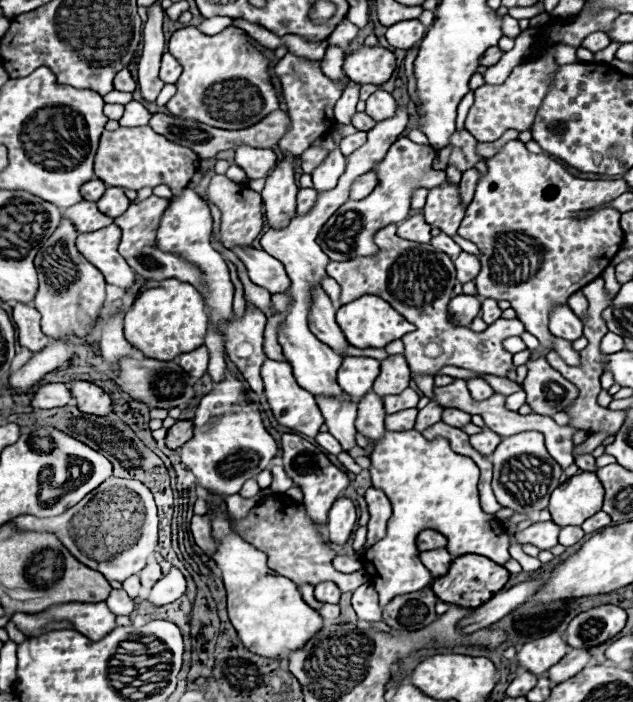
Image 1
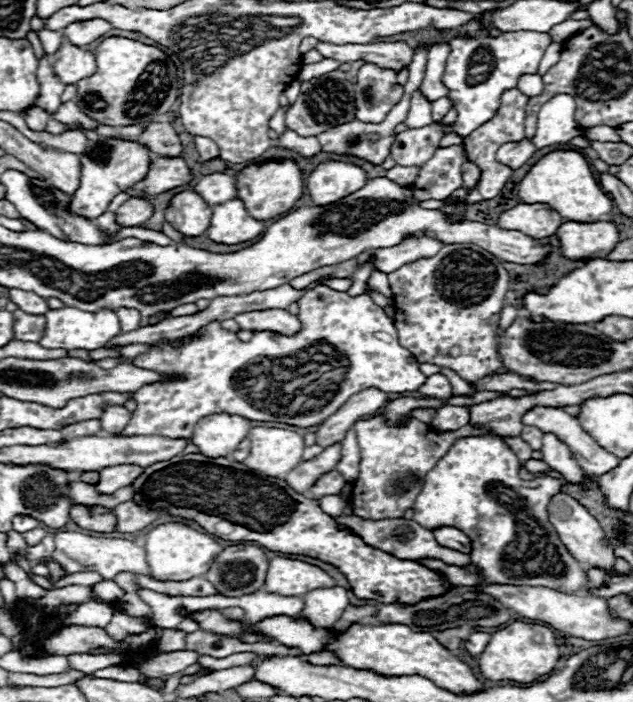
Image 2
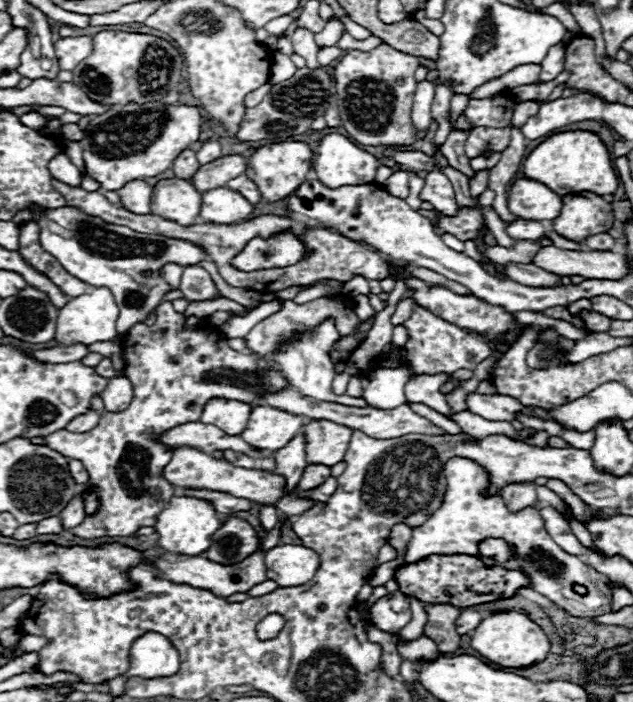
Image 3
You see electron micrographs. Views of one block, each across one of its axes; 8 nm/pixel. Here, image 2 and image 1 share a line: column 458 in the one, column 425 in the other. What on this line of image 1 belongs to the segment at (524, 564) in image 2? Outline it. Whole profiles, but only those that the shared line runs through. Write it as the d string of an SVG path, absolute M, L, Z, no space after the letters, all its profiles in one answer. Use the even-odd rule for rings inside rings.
M386 430L382 442L374 446L370 460L372 486L384 490L392 502L392 518L388 520L386 536L362 556L364 570L378 590L380 606L386 606L394 596L422 590L431 583L433 578L422 566L416 548L416 536L422 530L446 534L452 556L478 554L496 564L510 560L510 536L494 516L480 508L476 488L480 478L478 466L470 458L452 452L446 438L426 440L418 430Z

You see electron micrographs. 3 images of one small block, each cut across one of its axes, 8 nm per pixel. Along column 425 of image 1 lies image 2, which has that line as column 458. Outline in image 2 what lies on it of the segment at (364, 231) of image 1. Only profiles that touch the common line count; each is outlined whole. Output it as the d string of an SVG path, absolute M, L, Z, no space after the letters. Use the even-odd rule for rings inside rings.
M462 144L438 148L434 158L426 162L414 184L410 186L416 200L446 200L456 188L462 186L460 166L468 162L466 148Z

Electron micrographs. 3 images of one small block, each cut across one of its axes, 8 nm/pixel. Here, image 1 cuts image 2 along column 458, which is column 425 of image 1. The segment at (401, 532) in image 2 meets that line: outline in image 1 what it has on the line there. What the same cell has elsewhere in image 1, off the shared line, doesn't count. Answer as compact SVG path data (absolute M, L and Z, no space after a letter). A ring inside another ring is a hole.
M428 550L428 552L420 552L420 560L422 564L430 570L432 578L440 578L440 576L446 576L448 568L450 568L450 562L454 560L452 554L448 554L448 550Z

